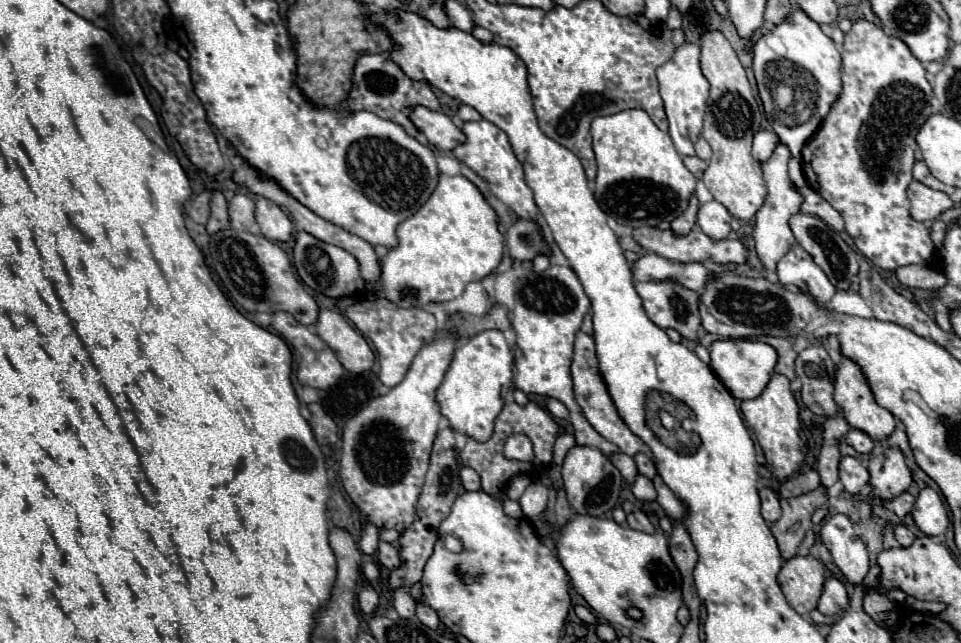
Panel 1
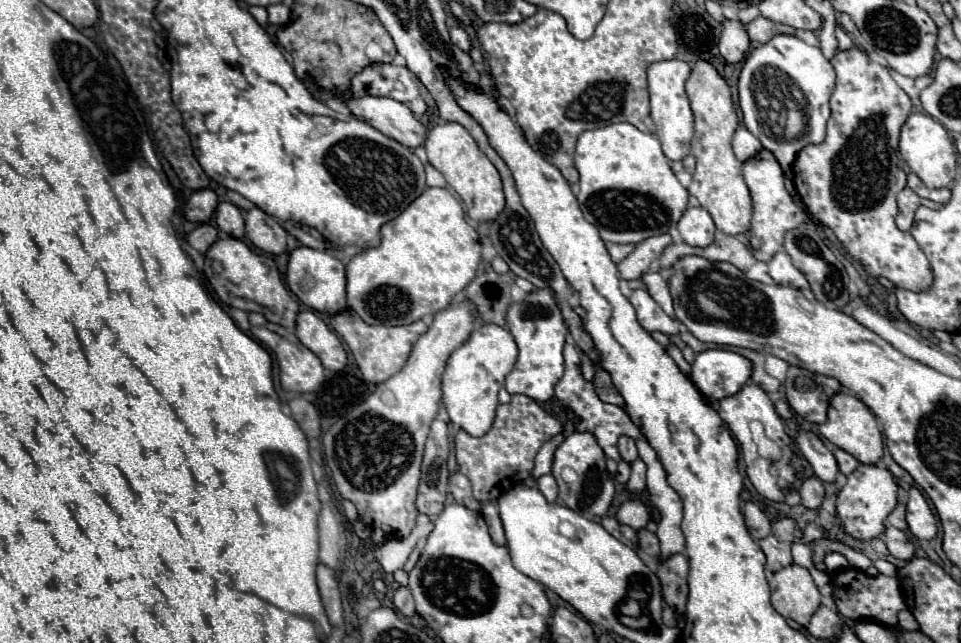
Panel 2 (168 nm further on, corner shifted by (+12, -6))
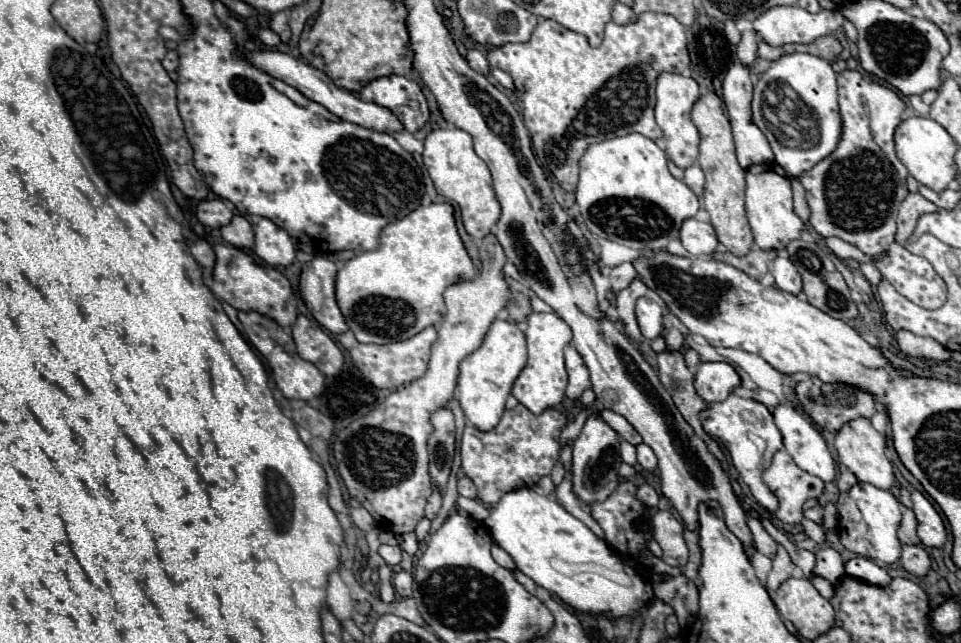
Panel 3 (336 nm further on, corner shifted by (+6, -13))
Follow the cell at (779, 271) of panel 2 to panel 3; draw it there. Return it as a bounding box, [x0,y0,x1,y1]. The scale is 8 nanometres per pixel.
[774,256,802,294]

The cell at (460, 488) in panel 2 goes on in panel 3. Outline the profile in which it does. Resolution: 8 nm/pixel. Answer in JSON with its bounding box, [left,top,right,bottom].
[458,478,476,498]

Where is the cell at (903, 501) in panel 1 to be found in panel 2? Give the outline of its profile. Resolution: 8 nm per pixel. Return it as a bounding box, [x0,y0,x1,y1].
[888,503,908,531]

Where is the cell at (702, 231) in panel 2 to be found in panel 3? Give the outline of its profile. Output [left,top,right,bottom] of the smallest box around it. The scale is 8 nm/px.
[680,218,718,256]

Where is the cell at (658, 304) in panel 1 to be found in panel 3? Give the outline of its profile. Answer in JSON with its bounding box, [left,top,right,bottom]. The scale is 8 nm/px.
[636,298,662,340]

